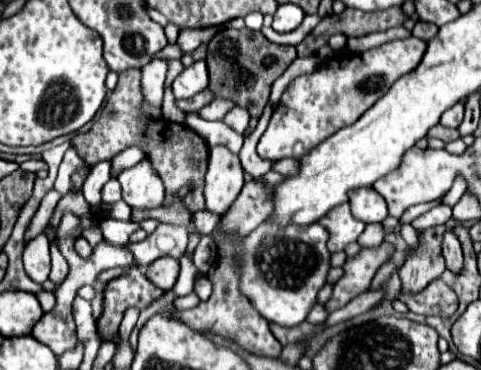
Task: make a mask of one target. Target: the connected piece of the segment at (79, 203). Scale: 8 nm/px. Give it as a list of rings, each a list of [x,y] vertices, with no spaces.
[[[70,191],[70,193],[66,193],[66,195],[58,201],[58,205],[56,205],[56,209],[54,209],[54,213],[52,213],[50,221],[48,221],[48,227],[50,227],[54,233],[58,231],[58,225],[60,225],[62,215],[68,213],[68,211],[72,211],[72,213],[78,215],[78,217],[80,217],[80,215],[86,215],[86,213],[90,211],[90,205],[86,203],[82,191]]]

